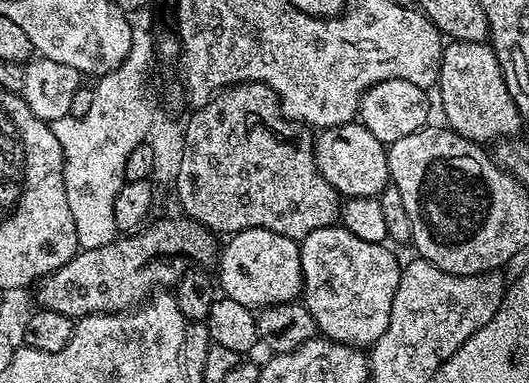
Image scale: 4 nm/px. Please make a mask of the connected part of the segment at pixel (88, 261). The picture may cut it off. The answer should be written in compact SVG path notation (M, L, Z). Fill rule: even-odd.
M183 215L169 221L154 221L109 245L77 251L67 263L58 267L58 271L40 278L34 289L35 304L73 319L91 317L93 313L131 311L149 300L163 286L160 285L163 281L175 282L185 272L184 261L204 263L200 261L217 256L217 238L205 225Z

